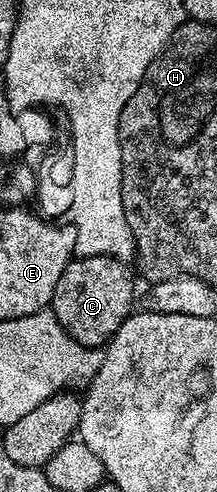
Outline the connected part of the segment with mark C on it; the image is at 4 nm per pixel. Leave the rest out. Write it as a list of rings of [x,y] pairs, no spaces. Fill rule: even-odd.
[[[84,254],[72,258],[71,263],[57,280],[57,289],[53,289],[50,311],[57,321],[77,341],[86,347],[102,348],[121,329],[121,325],[133,314],[137,303],[135,279],[132,268],[115,258],[114,255]]]

